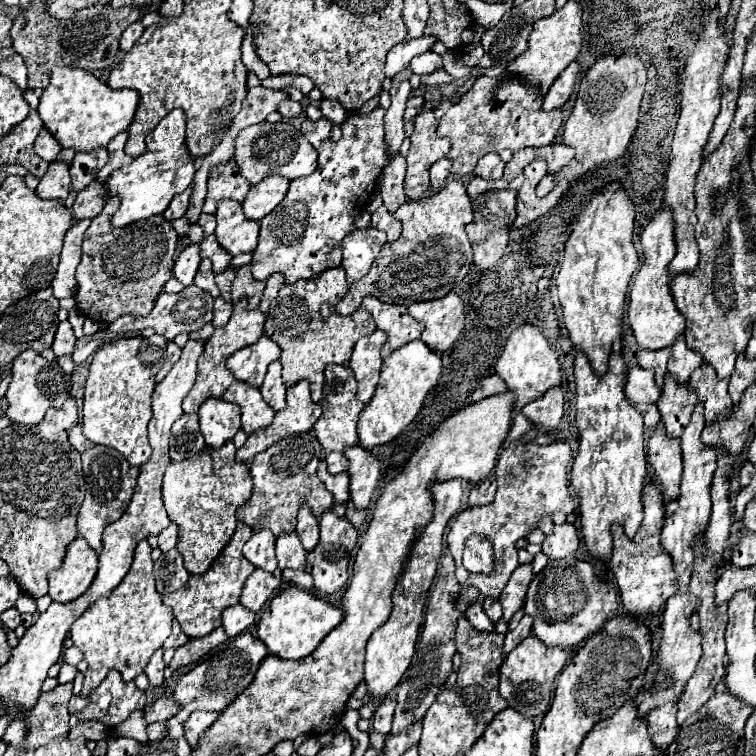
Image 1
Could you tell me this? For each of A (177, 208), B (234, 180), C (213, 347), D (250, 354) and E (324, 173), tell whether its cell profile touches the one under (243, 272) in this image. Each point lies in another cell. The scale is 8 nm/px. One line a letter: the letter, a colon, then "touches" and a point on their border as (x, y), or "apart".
A: apart
B: apart
C: touches (247, 302)
D: apart
E: touches (253, 275)

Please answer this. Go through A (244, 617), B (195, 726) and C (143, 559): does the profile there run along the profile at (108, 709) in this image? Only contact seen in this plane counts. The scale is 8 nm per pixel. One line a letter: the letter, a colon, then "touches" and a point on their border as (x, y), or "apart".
A: apart
B: apart
C: touches (106, 675)

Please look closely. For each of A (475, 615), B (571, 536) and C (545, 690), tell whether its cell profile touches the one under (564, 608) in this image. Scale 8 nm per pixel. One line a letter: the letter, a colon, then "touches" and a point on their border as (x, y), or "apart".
A: apart
B: touches (561, 558)
C: touches (547, 644)

